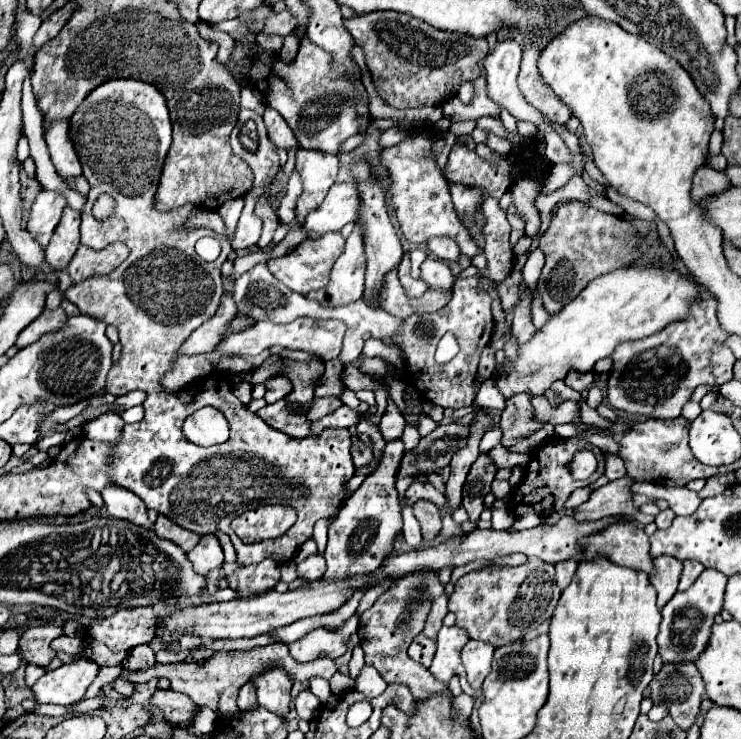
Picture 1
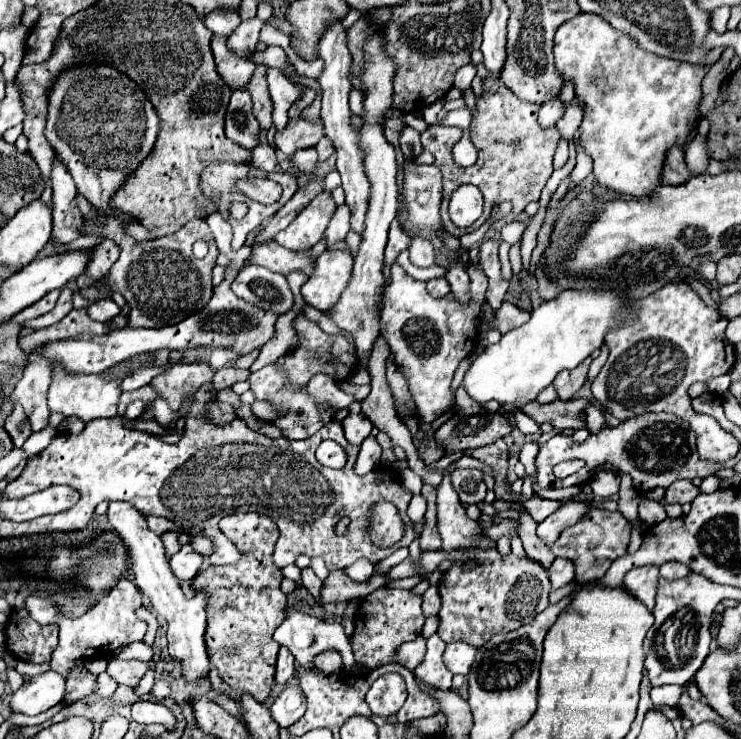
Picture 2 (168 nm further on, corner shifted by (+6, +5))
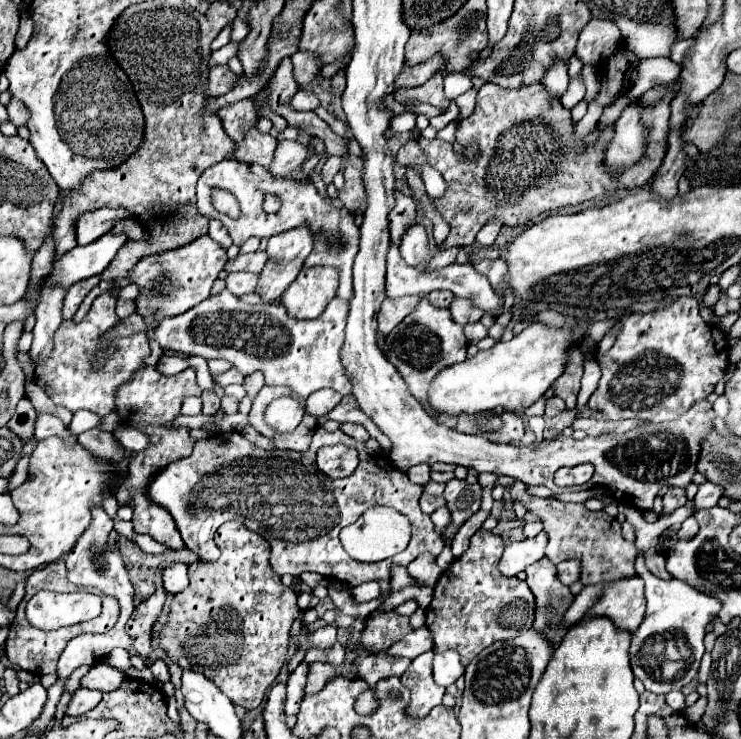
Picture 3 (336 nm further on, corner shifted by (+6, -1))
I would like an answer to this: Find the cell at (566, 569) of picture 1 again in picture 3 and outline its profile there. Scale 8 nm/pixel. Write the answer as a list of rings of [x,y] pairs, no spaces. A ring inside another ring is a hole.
[[[562,561],[558,565],[558,579],[564,583],[564,585],[572,585],[574,581],[578,581],[578,575],[580,575],[580,563],[578,561]]]

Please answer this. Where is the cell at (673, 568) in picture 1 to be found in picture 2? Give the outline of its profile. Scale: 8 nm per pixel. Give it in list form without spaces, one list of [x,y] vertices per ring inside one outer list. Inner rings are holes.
[[[646,565],[642,569],[634,567],[624,577],[624,587],[638,597],[648,609],[654,609],[656,591],[658,591],[658,579],[660,579],[660,567],[658,565]]]

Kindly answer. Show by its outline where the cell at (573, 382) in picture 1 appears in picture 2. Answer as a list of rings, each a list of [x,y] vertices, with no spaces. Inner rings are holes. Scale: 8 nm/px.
[[[588,357],[586,361],[582,361],[576,369],[572,371],[562,371],[558,373],[558,377],[554,379],[554,387],[558,391],[558,397],[560,399],[572,399],[574,393],[584,385],[586,381],[586,373],[588,373],[588,367],[592,363],[592,357]]]

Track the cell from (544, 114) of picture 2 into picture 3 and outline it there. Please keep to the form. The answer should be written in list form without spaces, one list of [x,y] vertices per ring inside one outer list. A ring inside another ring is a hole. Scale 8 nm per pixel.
[[[554,63],[554,67],[550,67],[550,71],[546,71],[546,75],[542,77],[542,83],[552,95],[562,97],[562,91],[566,91],[568,87],[568,65]]]

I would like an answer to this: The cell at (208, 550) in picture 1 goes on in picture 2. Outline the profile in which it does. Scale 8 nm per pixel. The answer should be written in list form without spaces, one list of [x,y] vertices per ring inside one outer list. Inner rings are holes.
[[[182,545],[182,549],[170,559],[170,567],[180,581],[190,581],[200,573],[204,555],[192,549],[192,545]]]

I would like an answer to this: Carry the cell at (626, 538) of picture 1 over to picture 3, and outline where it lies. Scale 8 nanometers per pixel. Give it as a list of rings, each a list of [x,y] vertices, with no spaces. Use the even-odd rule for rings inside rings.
[[[514,481],[510,485],[512,501],[518,501],[526,507],[526,513],[534,515],[548,535],[546,557],[556,565],[566,559],[582,561],[580,581],[584,585],[596,585],[604,581],[618,581],[624,577],[634,577],[634,561],[636,547],[620,535],[620,523],[604,511],[588,511],[586,505],[580,503],[562,503],[556,499],[542,499],[538,495],[528,493],[528,485],[522,481]]]

